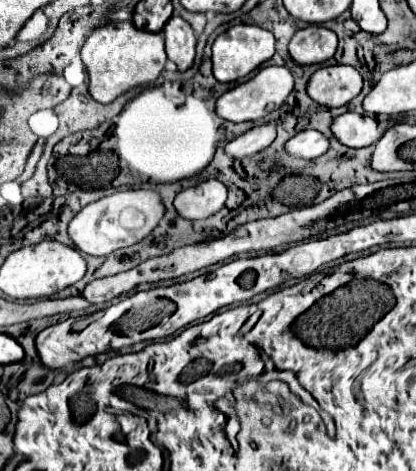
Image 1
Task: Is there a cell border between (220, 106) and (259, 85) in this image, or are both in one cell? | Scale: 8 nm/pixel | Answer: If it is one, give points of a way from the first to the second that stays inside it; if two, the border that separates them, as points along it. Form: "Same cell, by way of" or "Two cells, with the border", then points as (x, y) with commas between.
Same cell, by way of (243, 104)

